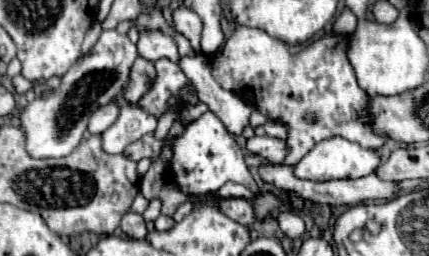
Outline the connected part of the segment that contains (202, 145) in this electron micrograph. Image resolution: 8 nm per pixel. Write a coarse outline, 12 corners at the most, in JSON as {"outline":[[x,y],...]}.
{"outline":[[207,111],[171,141],[173,173],[189,195],[227,181],[259,191],[243,149]]}

